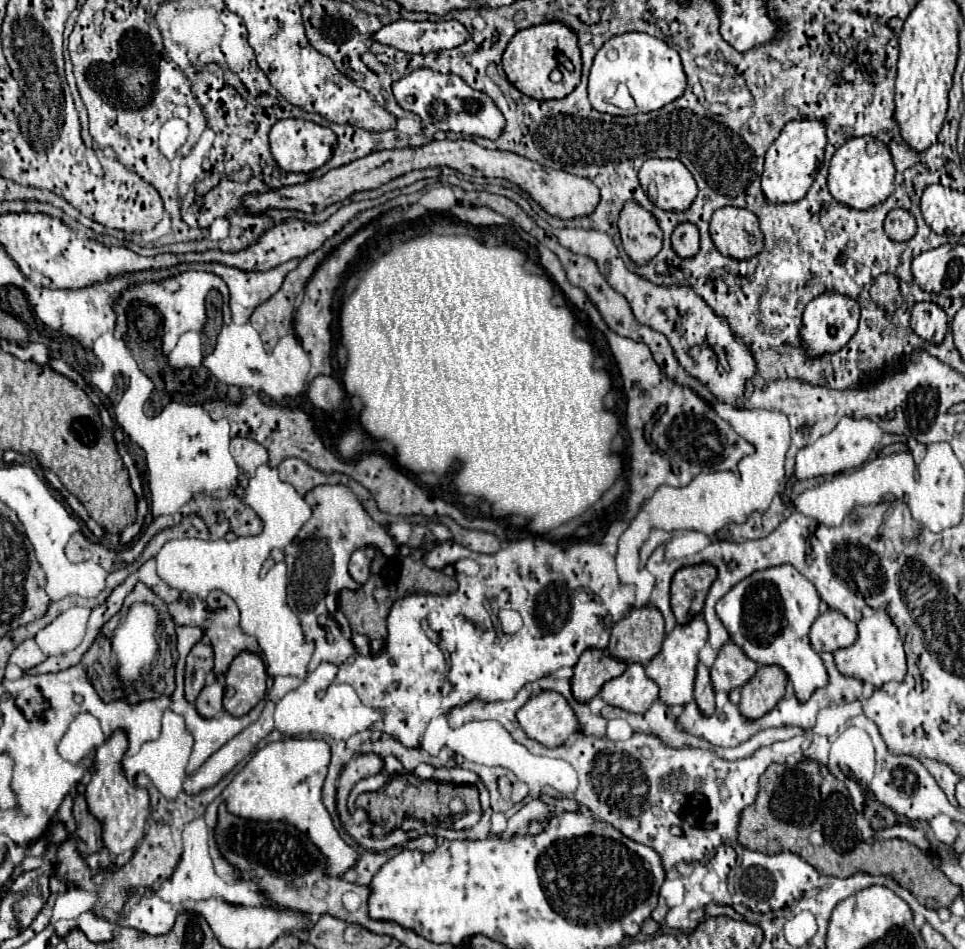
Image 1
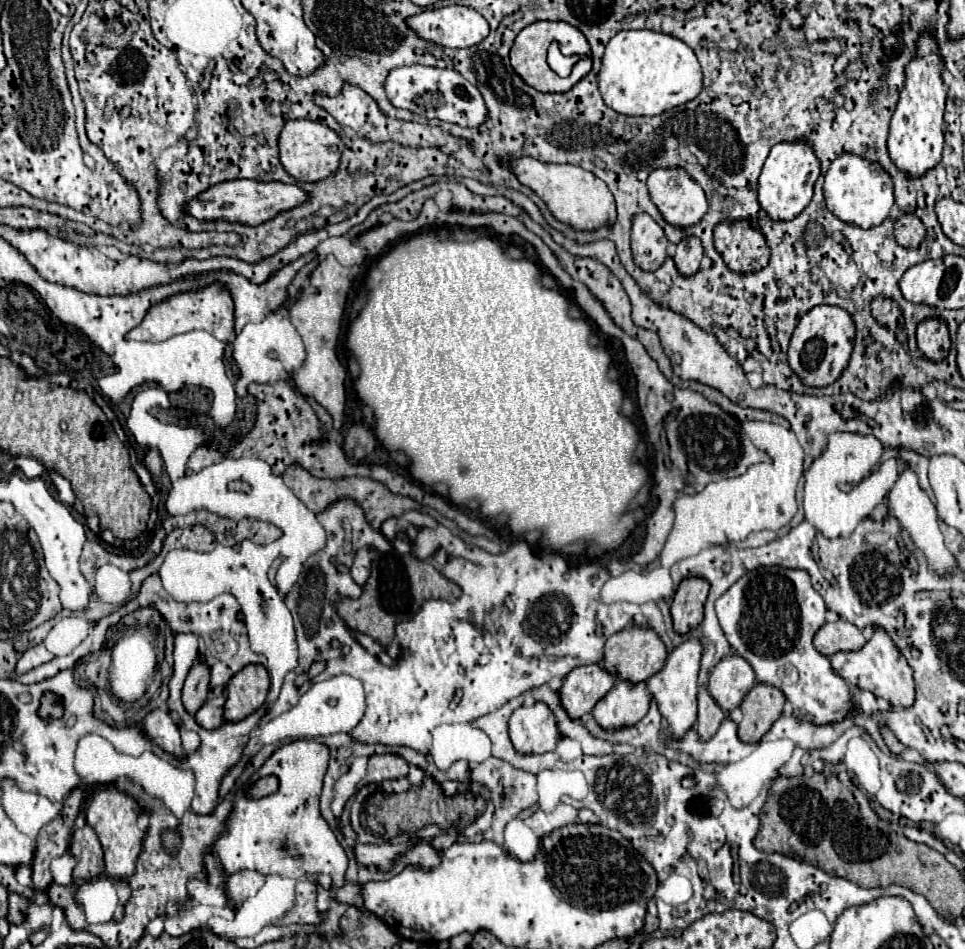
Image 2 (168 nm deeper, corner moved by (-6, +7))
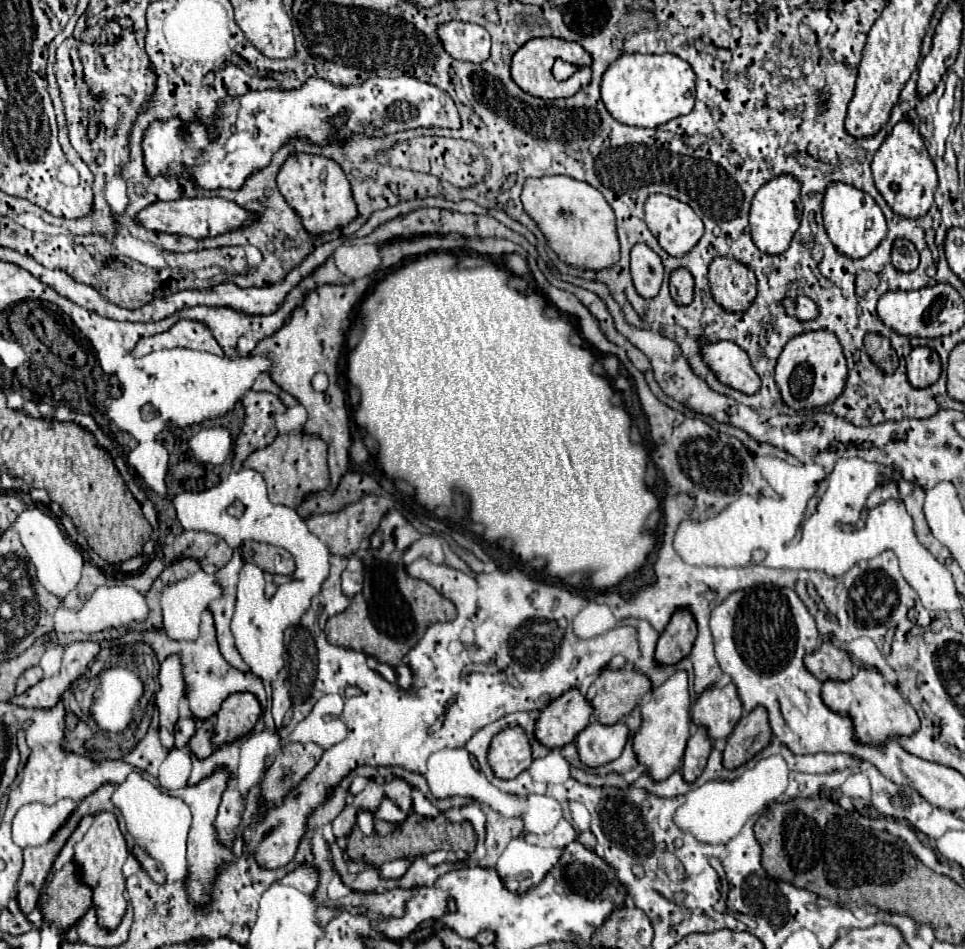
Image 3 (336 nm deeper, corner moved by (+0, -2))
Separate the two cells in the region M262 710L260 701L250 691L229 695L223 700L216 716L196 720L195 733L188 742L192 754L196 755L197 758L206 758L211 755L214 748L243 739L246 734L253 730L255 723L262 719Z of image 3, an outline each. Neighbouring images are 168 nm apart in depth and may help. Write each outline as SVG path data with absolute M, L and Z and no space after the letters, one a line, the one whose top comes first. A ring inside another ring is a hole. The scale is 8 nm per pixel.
M250 691L229 695L223 700L223 704L221 704L216 714L216 722L214 722L211 739L214 748L243 739L246 734L253 730L255 723L262 719L262 710L260 701Z
M211 716L209 719L196 720L196 730L188 742L192 754L197 758L206 758L214 751L212 732L216 722L216 716Z

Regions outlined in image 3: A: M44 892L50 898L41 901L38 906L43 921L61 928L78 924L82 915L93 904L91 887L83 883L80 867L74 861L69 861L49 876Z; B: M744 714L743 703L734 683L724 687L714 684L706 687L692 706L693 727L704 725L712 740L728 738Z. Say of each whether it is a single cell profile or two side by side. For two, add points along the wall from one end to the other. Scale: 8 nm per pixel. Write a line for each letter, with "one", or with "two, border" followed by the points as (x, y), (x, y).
A: one
B: one

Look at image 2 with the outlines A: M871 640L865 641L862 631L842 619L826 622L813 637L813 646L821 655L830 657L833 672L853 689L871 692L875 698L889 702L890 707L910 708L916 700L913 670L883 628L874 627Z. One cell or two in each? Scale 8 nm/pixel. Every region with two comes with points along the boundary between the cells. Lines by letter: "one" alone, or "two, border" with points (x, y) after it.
A: two, border (866, 642), (856, 650), (837, 651), (829, 656)

